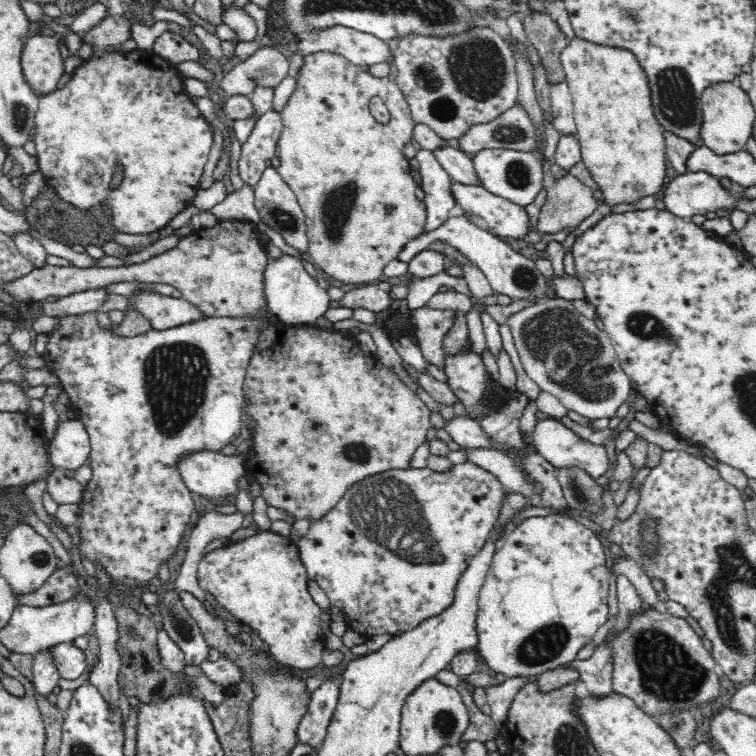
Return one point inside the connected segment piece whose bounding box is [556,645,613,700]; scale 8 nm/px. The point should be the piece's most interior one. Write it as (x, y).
(595, 673)

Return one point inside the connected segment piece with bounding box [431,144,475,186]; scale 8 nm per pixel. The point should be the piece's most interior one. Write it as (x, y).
(455, 162)

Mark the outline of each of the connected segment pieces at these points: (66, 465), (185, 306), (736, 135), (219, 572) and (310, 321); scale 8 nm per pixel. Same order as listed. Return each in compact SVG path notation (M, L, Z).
M78 418L58 423L56 436L49 446L50 463L72 473L89 462L89 435Z
M141 295L131 299L131 303L134 310L140 310L151 318L153 328L158 331L199 324L210 318L204 310L184 298Z
M726 82L710 86L702 96L702 126L698 132L700 145L712 149L718 154L730 154L745 150L755 122L755 112L746 91L739 84Z
M261 531L253 536L248 536L244 540L234 540L228 541L227 544L222 544L222 546L216 546L212 550L208 550L206 554L201 553L200 560L197 564L197 574L195 575L195 581L197 582L198 588L206 594L206 596L214 596L218 602L218 606L221 610L230 618L236 620L244 629L247 629L250 633L258 634L260 640L263 644L269 648L270 656L275 662L278 662L283 666L290 666L299 669L309 669L316 667L320 664L322 658L322 652L324 651L325 637L322 633L320 627L320 606L314 601L314 598L310 595L310 590L308 590L309 575L307 574L307 568L302 562L298 544L292 541L289 536L284 536L284 534L279 534L278 532Z
M283 254L277 259L268 258L265 272L265 300L274 323L286 328L315 326L317 318L327 312L330 297L316 280L306 273L297 257Z

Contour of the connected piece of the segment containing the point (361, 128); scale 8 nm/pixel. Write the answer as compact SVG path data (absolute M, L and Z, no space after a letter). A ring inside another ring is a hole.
M325 52L312 54L312 56L306 56L304 68L302 68L300 78L298 78L298 88L296 88L296 92L292 94L292 99L290 99L288 104L280 111L280 114L283 120L283 127L280 131L276 146L276 155L280 158L280 166L278 166L277 171L280 178L292 191L302 212L305 214L308 238L310 241L310 260L312 260L321 272L342 282L366 283L378 278L383 274L382 270L384 266L386 266L390 260L397 258L406 244L410 244L410 242L416 240L420 234L424 234L424 228L426 228L426 222L428 220L428 205L426 205L424 199L420 200L414 193L417 185L412 178L413 170L410 168L409 159L406 158L403 151L404 144L412 138L411 133L414 124L403 92L399 89L395 81L388 79L388 77L378 78L368 73L368 70L365 68L354 66L343 56L326 54ZM372 98L378 98L378 100L382 100L382 102L386 104L386 108L388 108L390 112L390 123L382 125L374 120L374 117L372 117L368 109L368 104L370 104Z

